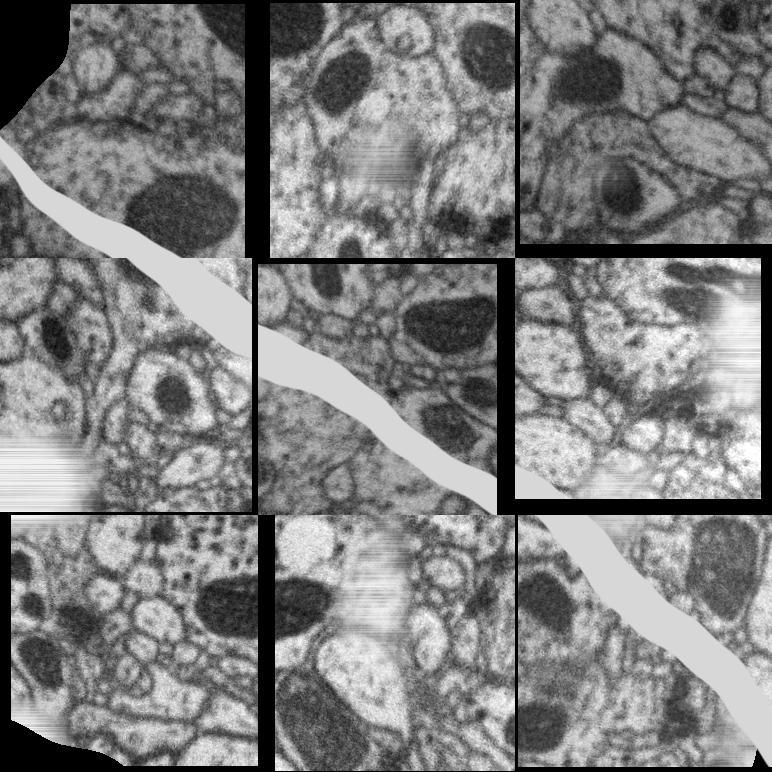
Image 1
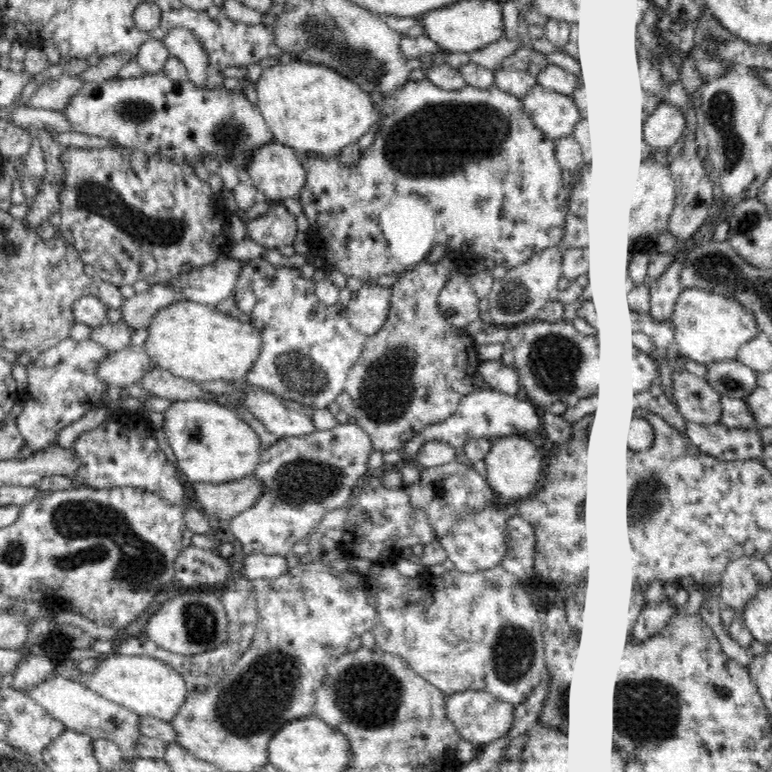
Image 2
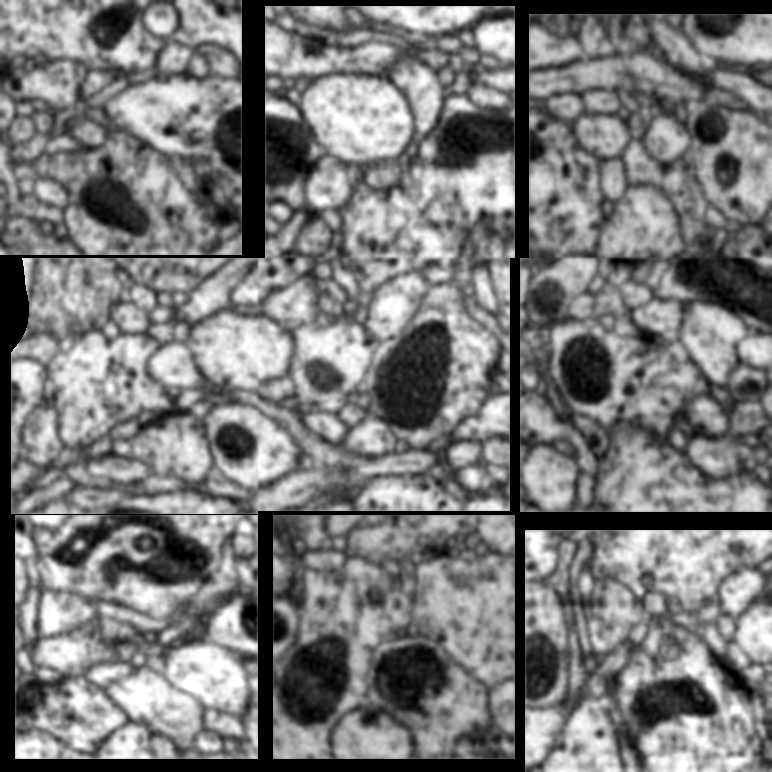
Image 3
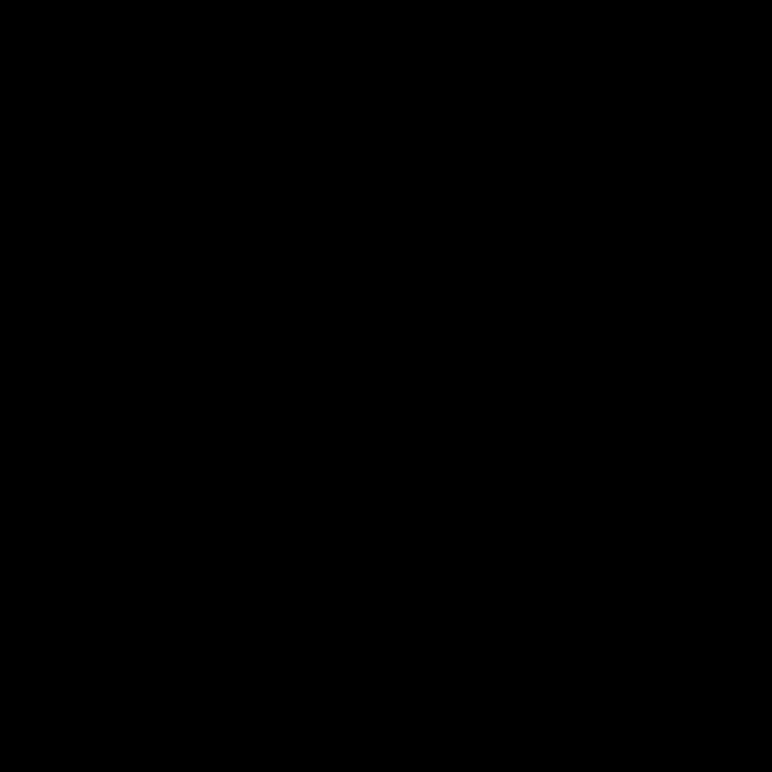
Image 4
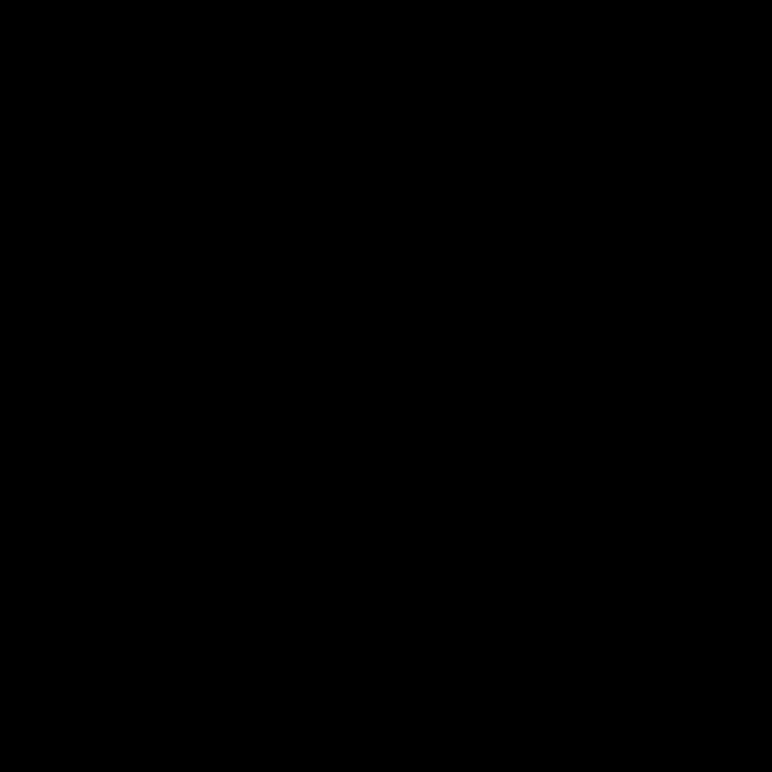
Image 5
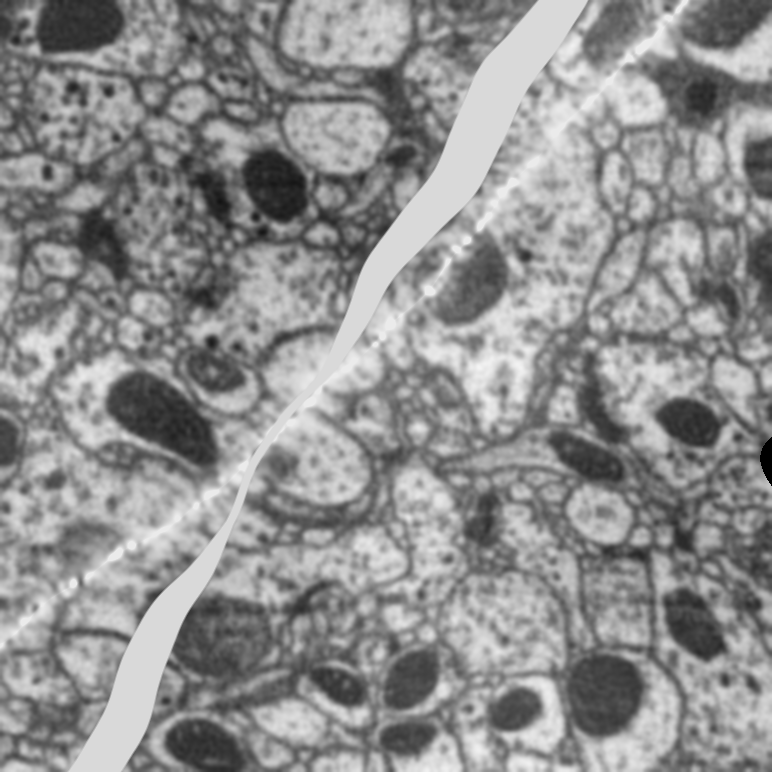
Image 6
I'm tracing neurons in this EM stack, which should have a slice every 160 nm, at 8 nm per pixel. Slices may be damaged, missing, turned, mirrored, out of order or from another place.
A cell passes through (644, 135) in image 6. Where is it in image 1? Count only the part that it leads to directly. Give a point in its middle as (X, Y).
(156, 617)

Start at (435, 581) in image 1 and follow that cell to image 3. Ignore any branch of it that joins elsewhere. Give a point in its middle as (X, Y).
(316, 237)

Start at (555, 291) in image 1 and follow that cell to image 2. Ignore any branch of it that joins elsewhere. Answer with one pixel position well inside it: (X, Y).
(221, 502)

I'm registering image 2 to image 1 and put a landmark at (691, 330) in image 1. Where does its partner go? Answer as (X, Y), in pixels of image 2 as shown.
(69, 486)

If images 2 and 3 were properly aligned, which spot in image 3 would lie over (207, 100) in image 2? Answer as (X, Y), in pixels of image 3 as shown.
(221, 98)

